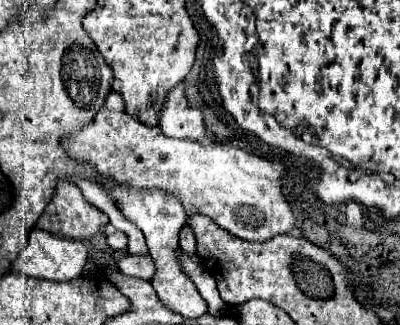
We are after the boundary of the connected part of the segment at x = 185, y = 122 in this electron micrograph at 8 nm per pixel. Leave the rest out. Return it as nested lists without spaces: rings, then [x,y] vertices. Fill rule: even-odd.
[[[181,82],[169,92],[165,100],[165,108],[161,110],[159,128],[163,130],[163,134],[171,138],[189,138],[195,142],[203,142],[207,134],[203,112],[199,108],[189,106],[187,98],[183,96],[183,90],[185,84]],[[173,92],[181,92],[181,94],[173,94]]]

